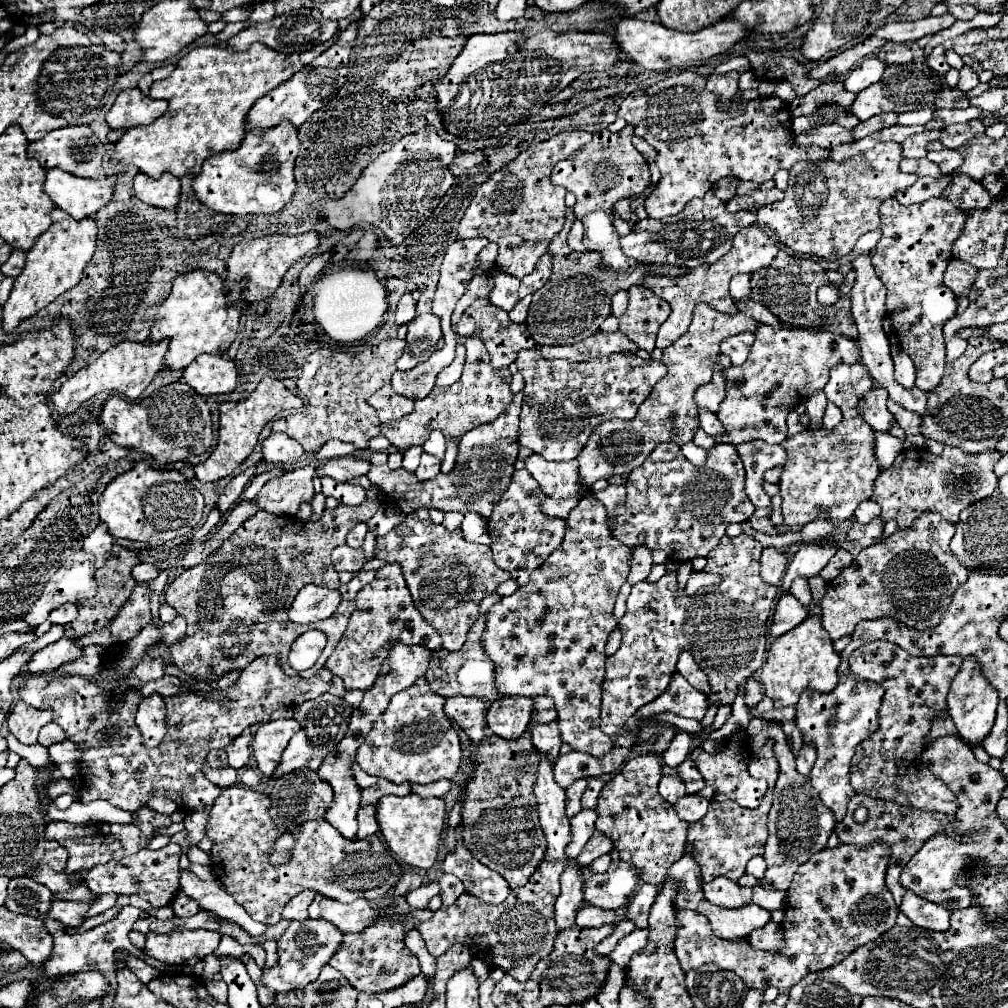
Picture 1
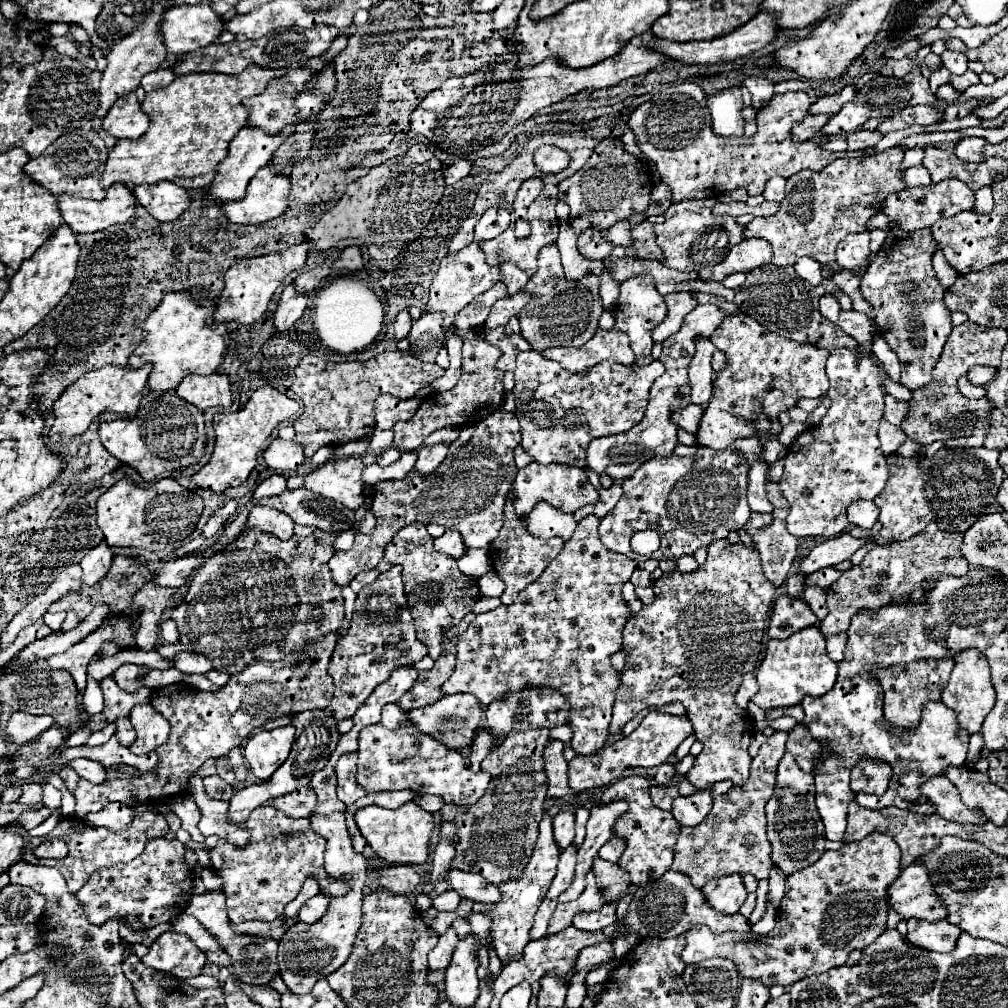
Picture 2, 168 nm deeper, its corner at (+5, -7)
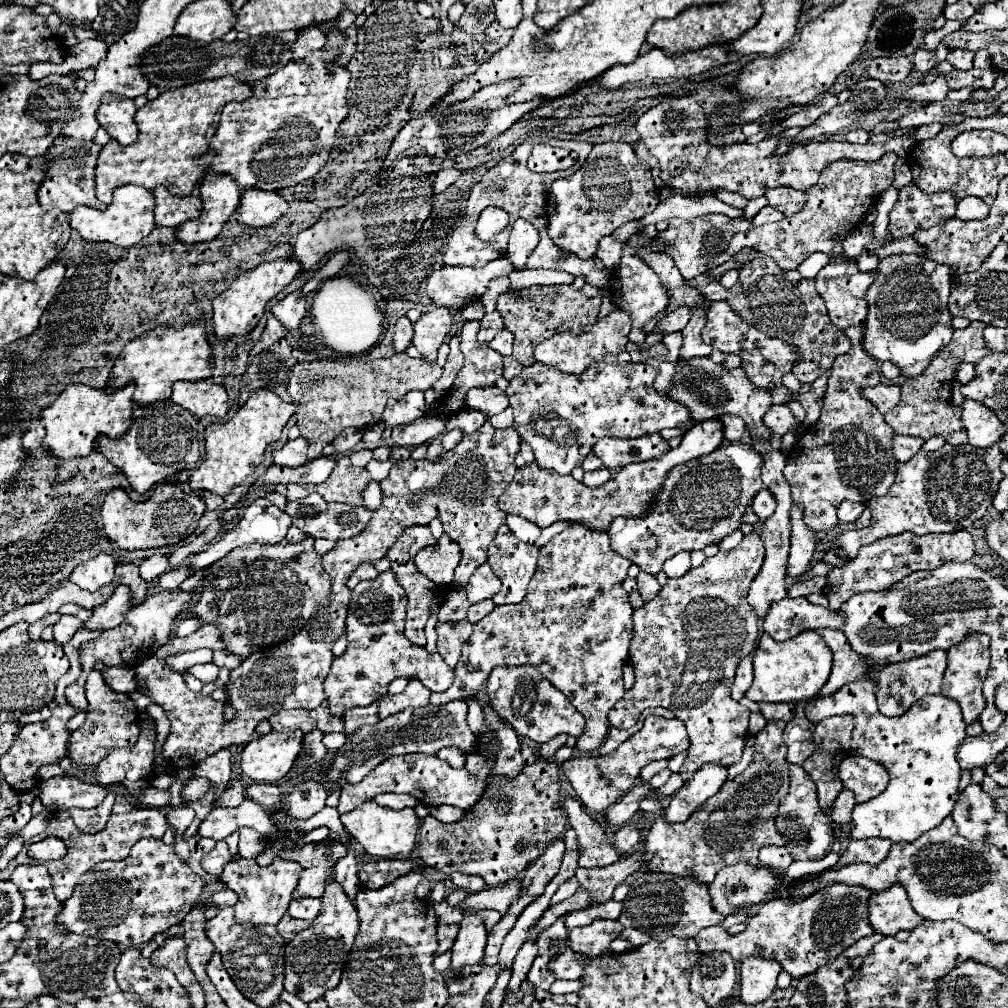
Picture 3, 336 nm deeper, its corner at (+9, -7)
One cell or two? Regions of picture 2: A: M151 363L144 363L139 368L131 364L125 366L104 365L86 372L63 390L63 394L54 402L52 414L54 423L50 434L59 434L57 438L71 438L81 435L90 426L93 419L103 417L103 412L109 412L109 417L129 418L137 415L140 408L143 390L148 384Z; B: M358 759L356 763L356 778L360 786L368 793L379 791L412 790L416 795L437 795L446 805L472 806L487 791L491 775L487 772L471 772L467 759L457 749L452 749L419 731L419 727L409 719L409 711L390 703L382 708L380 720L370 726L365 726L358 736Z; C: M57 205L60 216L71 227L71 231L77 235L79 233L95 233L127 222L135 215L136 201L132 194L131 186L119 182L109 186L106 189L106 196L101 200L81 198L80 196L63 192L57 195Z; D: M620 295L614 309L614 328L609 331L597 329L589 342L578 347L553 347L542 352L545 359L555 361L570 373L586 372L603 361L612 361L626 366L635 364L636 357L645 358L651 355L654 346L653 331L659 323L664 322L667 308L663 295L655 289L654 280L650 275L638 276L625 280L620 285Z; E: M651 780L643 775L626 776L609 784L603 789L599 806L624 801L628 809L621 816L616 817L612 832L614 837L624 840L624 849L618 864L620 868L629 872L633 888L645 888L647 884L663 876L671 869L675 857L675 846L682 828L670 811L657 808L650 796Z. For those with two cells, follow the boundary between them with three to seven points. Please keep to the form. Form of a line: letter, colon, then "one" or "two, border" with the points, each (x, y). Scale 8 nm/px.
A: one
B: one
C: one
D: two, border (614, 328), (621, 331), (627, 337), (630, 348), (636, 356)
E: one

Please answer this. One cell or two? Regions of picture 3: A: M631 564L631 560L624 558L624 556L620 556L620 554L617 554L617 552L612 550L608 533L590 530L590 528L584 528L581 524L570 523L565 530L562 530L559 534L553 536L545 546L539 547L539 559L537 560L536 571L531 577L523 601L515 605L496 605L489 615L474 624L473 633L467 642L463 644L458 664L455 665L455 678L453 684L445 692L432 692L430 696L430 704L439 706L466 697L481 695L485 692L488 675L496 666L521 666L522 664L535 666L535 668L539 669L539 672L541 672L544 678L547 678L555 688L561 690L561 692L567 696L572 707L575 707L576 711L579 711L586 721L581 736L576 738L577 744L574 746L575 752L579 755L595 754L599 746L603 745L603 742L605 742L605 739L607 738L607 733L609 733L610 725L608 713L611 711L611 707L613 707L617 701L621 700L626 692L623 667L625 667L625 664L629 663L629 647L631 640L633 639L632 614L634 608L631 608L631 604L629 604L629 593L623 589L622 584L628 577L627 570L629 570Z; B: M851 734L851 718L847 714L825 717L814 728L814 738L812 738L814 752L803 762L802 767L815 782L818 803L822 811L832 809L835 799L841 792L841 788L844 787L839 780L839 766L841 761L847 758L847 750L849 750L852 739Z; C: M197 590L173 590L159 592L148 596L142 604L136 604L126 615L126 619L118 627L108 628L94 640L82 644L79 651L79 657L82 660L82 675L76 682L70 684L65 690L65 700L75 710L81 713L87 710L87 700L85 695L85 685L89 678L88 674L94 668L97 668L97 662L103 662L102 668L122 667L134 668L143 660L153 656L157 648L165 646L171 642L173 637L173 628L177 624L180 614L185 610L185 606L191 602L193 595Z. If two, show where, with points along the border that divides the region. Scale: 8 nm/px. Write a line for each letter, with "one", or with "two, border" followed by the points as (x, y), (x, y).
A: one
B: one
C: one

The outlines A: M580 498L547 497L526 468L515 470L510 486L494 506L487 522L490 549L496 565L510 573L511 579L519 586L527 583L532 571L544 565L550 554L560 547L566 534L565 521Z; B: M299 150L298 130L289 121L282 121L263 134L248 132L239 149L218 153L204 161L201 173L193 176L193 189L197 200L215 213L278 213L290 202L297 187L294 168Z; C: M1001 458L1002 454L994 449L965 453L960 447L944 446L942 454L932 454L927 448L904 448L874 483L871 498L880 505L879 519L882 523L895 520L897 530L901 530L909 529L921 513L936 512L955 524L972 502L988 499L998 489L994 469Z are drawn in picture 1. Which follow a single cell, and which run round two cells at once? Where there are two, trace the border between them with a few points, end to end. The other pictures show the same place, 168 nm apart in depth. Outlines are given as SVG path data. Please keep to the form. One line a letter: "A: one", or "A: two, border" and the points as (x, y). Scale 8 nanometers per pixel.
A: two, border (547, 497), (540, 504), (540, 508), (550, 518), (559, 517), (564, 521)
B: one
C: one

